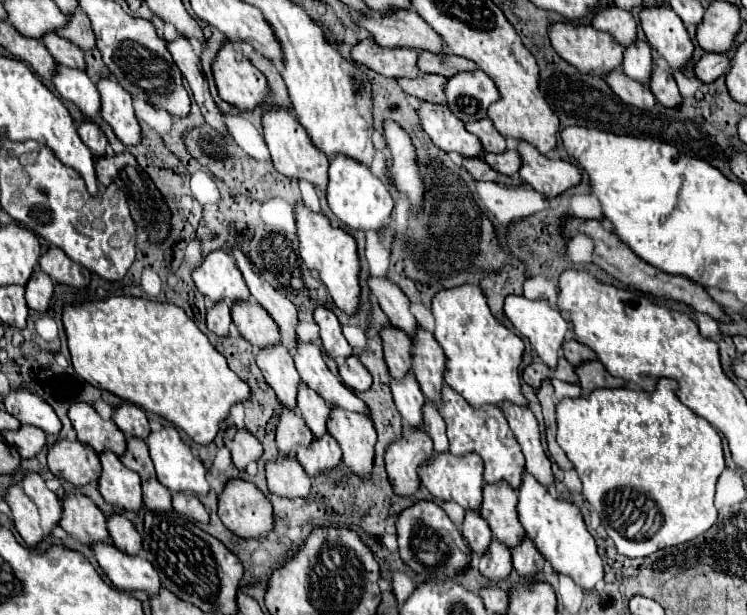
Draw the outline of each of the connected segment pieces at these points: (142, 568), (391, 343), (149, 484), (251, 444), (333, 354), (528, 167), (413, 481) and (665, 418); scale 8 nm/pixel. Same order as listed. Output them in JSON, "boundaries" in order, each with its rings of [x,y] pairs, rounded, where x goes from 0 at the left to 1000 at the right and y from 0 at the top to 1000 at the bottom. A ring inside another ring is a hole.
{"boundaries":[[[[123,883],[120,893],[153,954],[163,961],[195,961],[198,967],[214,961],[209,925],[190,902],[171,902],[150,883]]],[[[514,532],[509,538],[511,564],[514,564],[514,587],[519,593],[522,613],[541,613],[544,603],[552,603],[549,593],[549,548],[538,535]]],[[[198,779],[190,785],[190,811],[193,811],[195,828],[228,831],[230,828],[228,808],[230,802],[220,789],[214,789],[209,779]]],[[[305,694],[300,701],[300,724],[308,730],[311,750],[319,763],[329,763],[332,753],[351,743],[351,724],[332,698]]],[[[431,496],[423,499],[420,502],[420,522],[428,532],[428,548],[431,548],[431,558],[434,558],[434,571],[436,571],[436,577],[442,584],[447,584],[447,587],[455,590],[463,580],[474,577],[474,567],[461,551],[458,532],[455,532],[450,512],[442,502],[436,502]]],[[[696,229],[693,249],[699,252],[696,288],[734,324],[758,314],[779,294],[779,281],[774,278],[774,272],[760,262],[734,259],[707,233]]],[[[541,694],[538,707],[517,727],[517,769],[533,805],[552,805],[560,798],[560,756],[578,740],[576,711],[560,694]]],[[[884,616],[873,639],[798,633],[787,646],[752,649],[744,659],[747,724],[776,772],[784,815],[803,837],[827,899],[838,906],[867,906],[881,893],[918,883],[948,863],[961,841],[956,795],[969,766],[967,714],[942,678],[908,652],[902,633],[908,633],[905,620]]]]}

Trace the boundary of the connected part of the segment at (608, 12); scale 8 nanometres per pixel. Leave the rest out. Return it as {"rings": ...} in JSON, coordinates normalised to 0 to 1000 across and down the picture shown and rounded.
{"rings":[[[814,11],[798,18],[793,31],[793,44],[801,50],[817,54],[830,73],[843,73],[851,63],[851,34],[849,28],[827,11]]]}

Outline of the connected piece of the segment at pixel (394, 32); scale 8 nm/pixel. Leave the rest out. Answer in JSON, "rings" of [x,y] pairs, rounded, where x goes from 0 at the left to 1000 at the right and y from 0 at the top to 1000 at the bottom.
{"rings":[[[552,15],[544,21],[525,21],[525,28],[493,24],[482,31],[482,41],[495,50],[498,63],[509,76],[544,76],[557,83],[576,83],[589,93],[602,89],[602,83],[592,70],[592,60]]]}

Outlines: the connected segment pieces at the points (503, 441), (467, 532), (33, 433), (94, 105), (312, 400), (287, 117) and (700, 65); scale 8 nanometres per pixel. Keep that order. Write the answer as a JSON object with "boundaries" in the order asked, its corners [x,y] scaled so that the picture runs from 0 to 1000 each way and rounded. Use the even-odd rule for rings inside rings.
{"boundaries":[[[[594,629],[592,633],[592,662],[589,675],[597,685],[597,704],[602,717],[602,737],[608,740],[624,740],[629,733],[637,733],[648,750],[648,782],[664,785],[664,782],[680,782],[688,795],[693,795],[699,766],[701,766],[701,740],[699,730],[683,701],[677,681],[672,678],[669,662],[648,659],[643,665],[635,665],[624,655],[608,633]]],[[[627,828],[624,841],[621,841],[621,854],[618,854],[618,870],[621,876],[627,876],[629,889],[643,902],[645,896],[651,896],[651,889],[659,880],[659,863],[653,857],[653,850],[643,841],[643,834]]],[[[27,691],[27,698],[21,698],[21,701],[5,701],[3,711],[11,724],[21,727],[21,733],[27,737],[29,746],[46,743],[62,724],[59,701],[51,694],[43,694],[43,691]]],[[[78,106],[72,115],[72,125],[70,125],[70,135],[86,161],[96,164],[112,184],[115,193],[131,190],[134,151],[110,112]]],[[[404,620],[399,626],[399,665],[423,711],[436,704],[436,678],[439,678],[442,662],[436,659],[436,652],[431,652],[431,646],[426,646],[426,639],[420,639]]],[[[361,171],[353,184],[351,184],[351,220],[353,229],[361,242],[361,255],[367,272],[383,285],[383,288],[394,288],[394,291],[410,291],[418,301],[423,301],[426,307],[436,307],[436,281],[439,281],[439,255],[423,242],[423,236],[418,233],[418,226],[412,223],[410,210],[399,200],[399,193],[394,190],[391,174],[372,174],[372,171]]],[[[942,86],[940,96],[929,106],[929,122],[940,132],[940,135],[953,135],[959,132],[964,122],[969,122],[977,109],[977,99],[969,89],[961,86]]]]}

